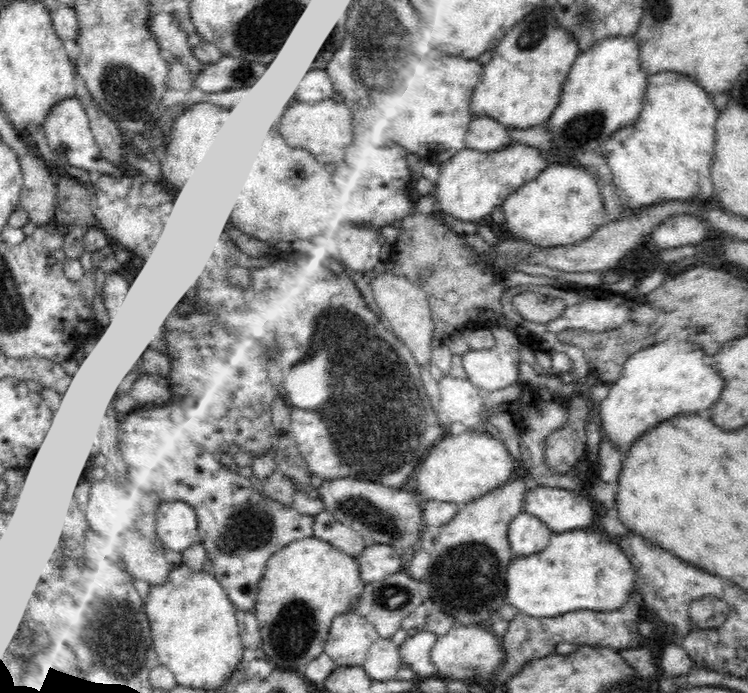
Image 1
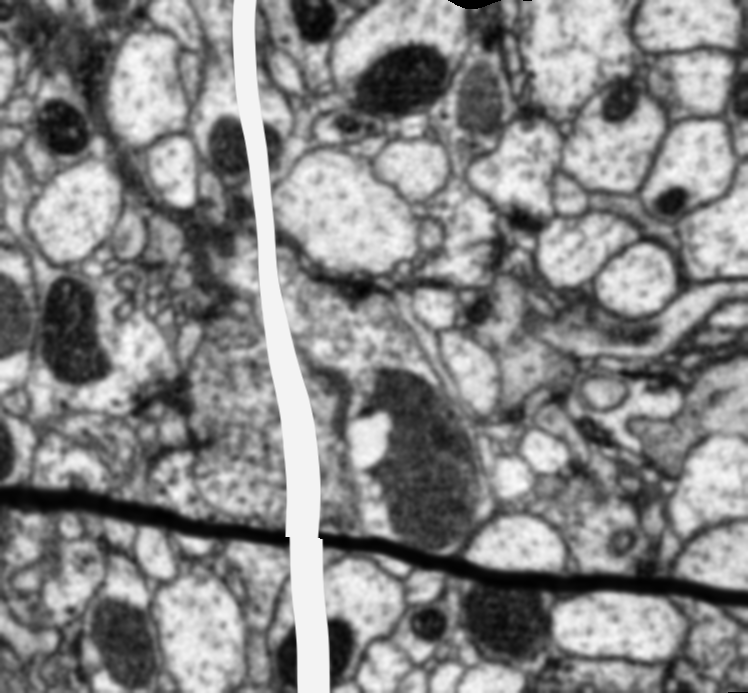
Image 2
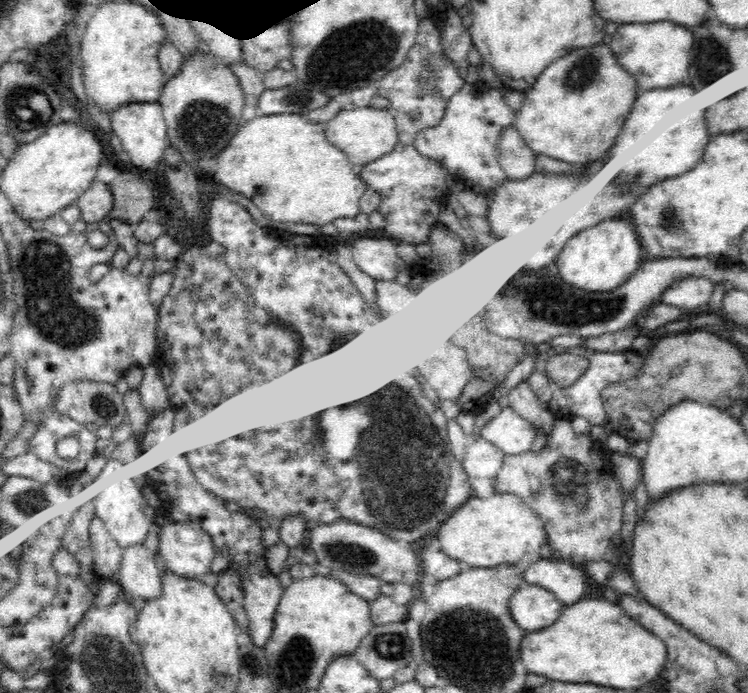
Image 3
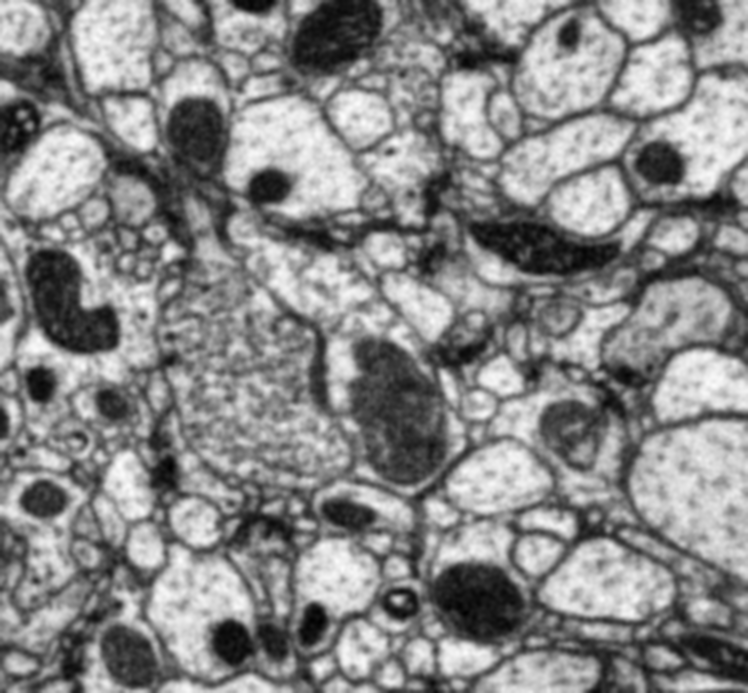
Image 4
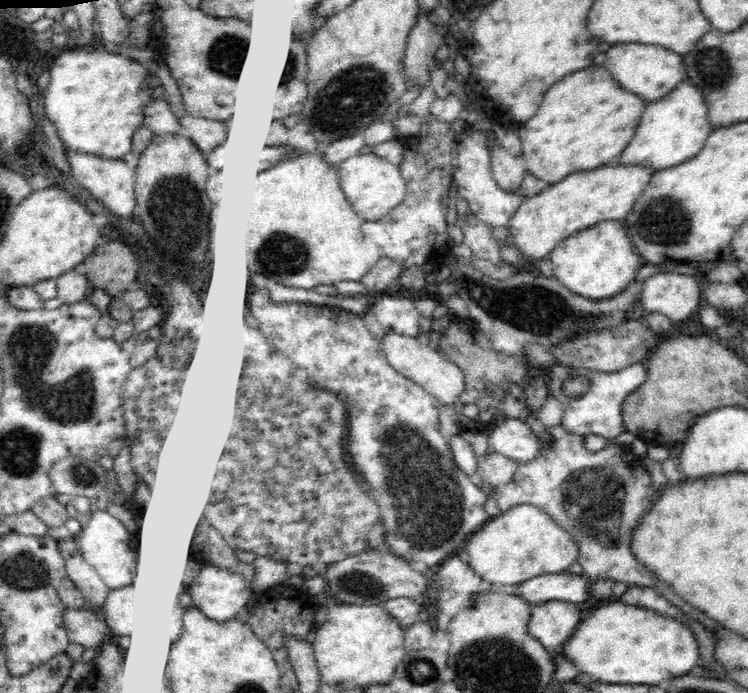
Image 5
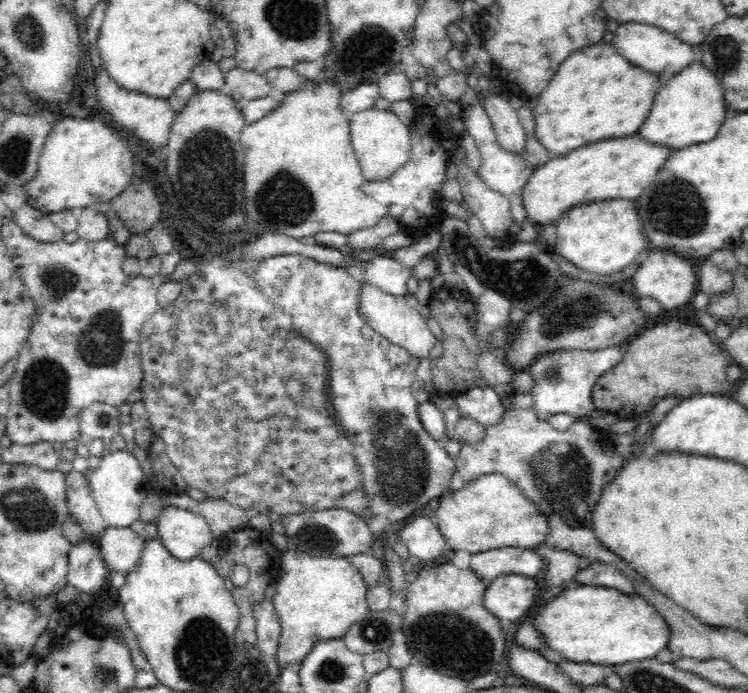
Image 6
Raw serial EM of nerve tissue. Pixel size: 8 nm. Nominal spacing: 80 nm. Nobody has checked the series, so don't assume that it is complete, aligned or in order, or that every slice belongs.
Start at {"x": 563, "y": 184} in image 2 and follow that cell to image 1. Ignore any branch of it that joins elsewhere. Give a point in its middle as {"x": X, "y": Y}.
{"x": 484, "y": 133}

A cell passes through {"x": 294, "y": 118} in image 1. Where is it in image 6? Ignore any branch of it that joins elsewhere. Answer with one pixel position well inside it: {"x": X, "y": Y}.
{"x": 383, "y": 144}

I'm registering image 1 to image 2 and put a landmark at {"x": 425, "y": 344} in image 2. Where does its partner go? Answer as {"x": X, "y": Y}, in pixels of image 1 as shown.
{"x": 355, "y": 281}

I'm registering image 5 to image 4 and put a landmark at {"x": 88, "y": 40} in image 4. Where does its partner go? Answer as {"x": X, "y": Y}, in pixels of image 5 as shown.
{"x": 62, "y": 111}

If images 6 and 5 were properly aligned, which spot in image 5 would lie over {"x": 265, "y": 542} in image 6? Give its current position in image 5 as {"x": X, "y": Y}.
{"x": 300, "y": 592}

